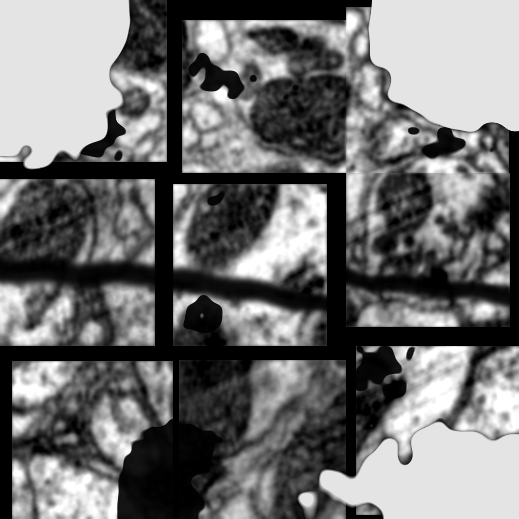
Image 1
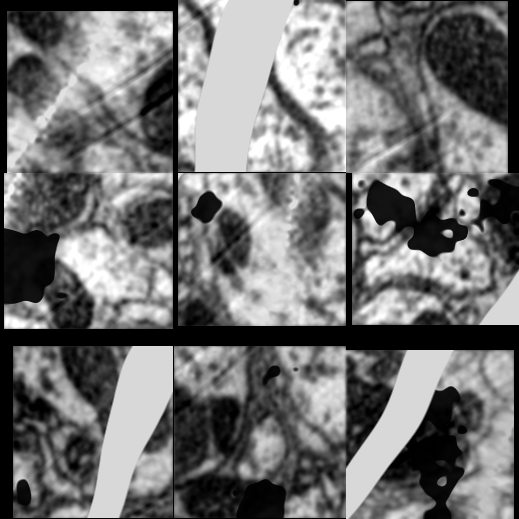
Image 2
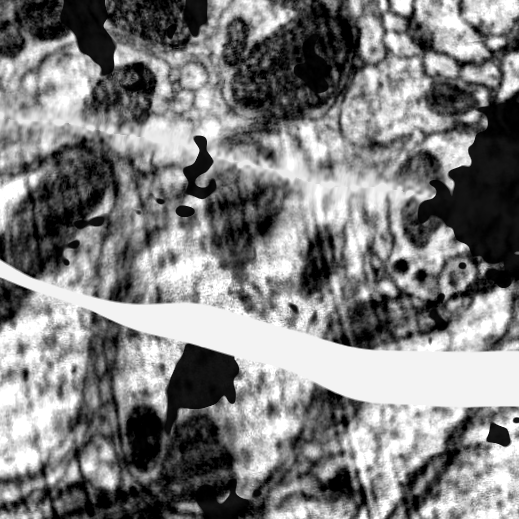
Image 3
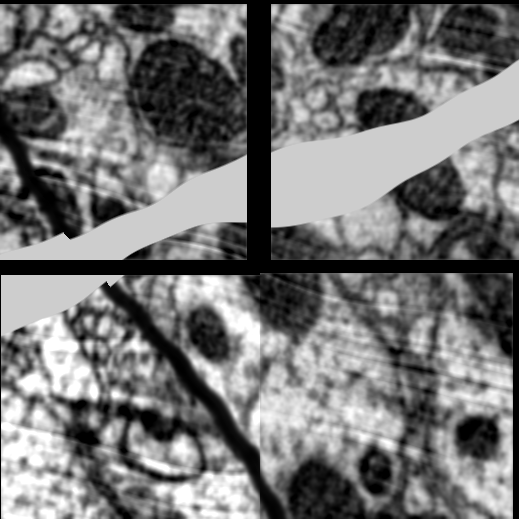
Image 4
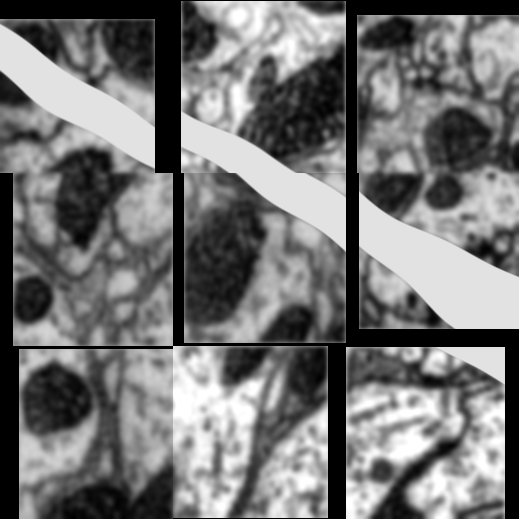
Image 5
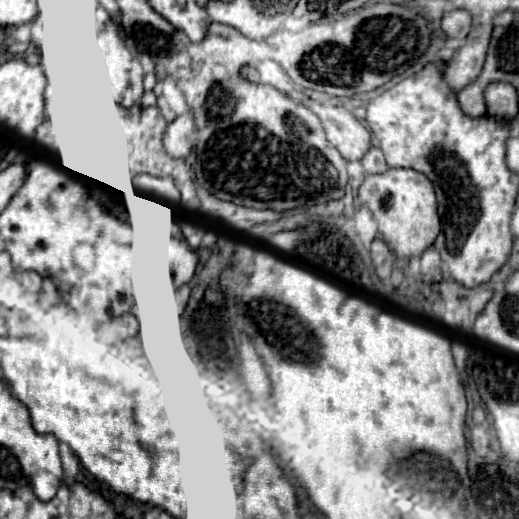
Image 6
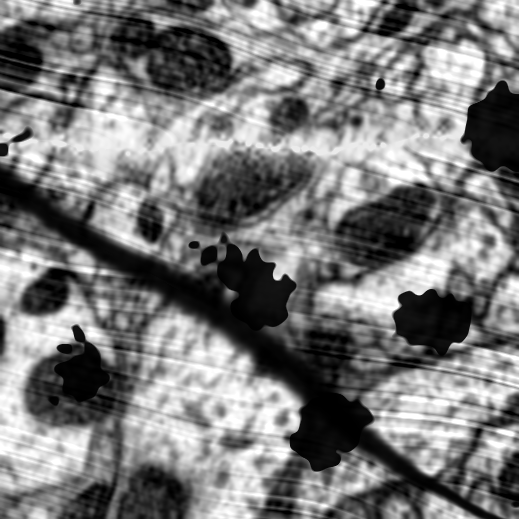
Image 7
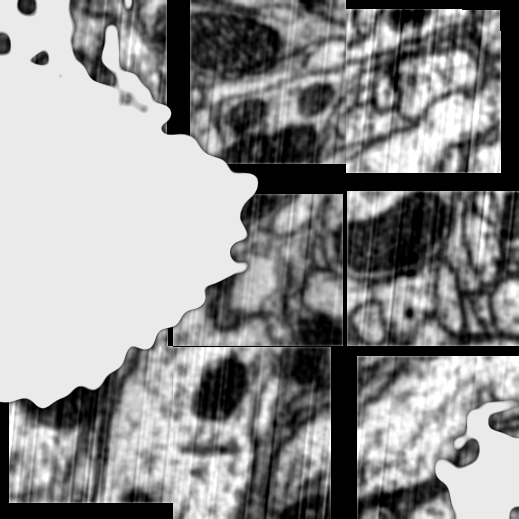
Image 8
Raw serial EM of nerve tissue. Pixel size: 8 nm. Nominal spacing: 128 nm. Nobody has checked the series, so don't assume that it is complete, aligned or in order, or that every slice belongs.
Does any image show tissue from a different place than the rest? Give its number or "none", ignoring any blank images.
none

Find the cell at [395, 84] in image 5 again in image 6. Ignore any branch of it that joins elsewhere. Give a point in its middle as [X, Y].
[177, 136]

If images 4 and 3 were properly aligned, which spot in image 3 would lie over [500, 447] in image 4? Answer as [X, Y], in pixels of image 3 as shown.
[24, 408]

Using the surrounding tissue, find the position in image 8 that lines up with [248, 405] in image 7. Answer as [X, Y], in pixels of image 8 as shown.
[206, 429]

